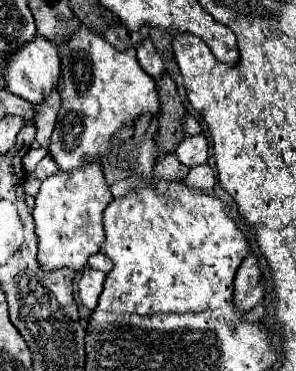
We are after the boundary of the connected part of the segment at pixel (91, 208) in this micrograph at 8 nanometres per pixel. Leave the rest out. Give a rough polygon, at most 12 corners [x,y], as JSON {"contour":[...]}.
{"contour":[[100,164],[48,176],[32,210],[42,270],[104,242]]}

